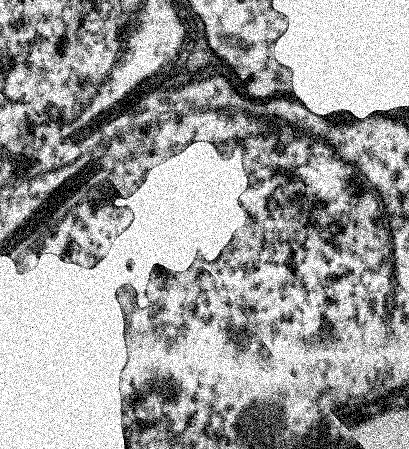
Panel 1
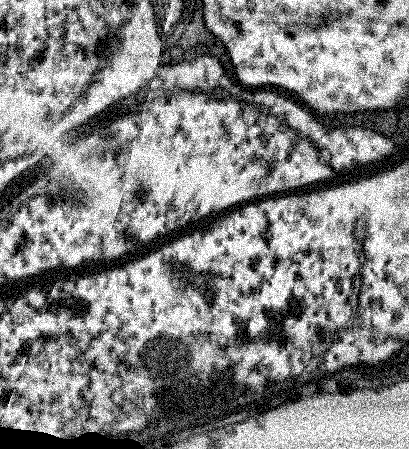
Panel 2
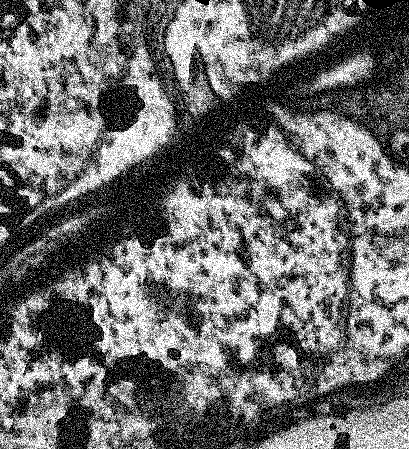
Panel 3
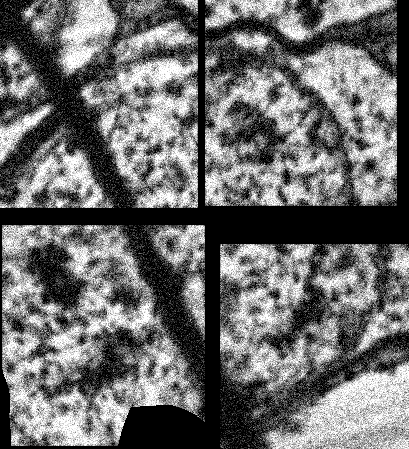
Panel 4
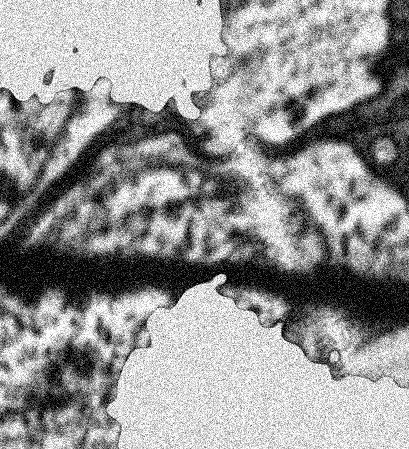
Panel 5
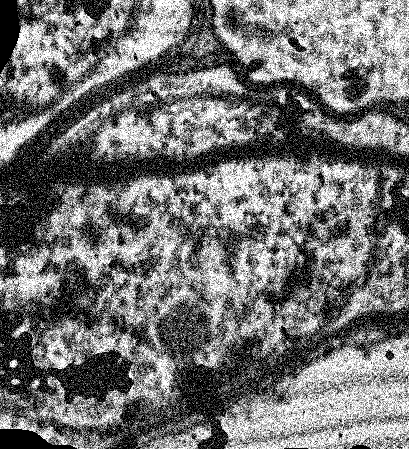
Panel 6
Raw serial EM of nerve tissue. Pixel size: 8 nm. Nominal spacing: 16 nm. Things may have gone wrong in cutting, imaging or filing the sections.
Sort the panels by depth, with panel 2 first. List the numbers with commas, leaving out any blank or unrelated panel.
2, 3, 1, 5, 4, 6

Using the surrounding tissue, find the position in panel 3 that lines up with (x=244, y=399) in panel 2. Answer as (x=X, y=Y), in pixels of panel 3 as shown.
(x=240, y=429)

